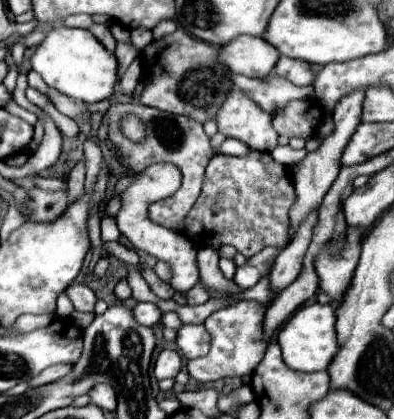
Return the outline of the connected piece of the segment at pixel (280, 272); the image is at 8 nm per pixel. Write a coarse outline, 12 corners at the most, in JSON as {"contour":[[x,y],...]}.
{"contour":[[317,213],[301,223],[297,237],[277,257],[269,275],[277,297],[301,271]]}

